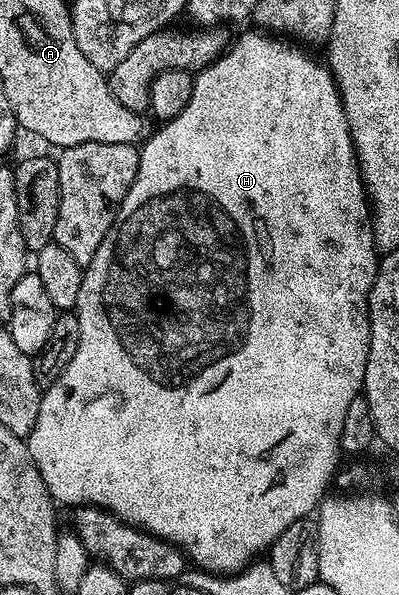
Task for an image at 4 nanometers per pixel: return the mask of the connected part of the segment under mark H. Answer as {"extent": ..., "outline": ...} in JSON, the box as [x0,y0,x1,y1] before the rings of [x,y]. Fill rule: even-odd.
{"extent":[27,31,379,575],"outline":[[[265,31],[245,33],[237,42],[230,44],[220,56],[210,61],[204,69],[194,76],[191,99],[179,115],[160,126],[161,130],[150,132],[147,140],[140,146],[141,162],[137,168],[137,178],[131,183],[127,195],[117,206],[113,215],[113,225],[107,231],[103,243],[95,251],[95,255],[84,266],[79,287],[79,299],[75,310],[79,319],[79,343],[75,347],[75,355],[67,367],[52,382],[50,389],[46,388],[41,395],[39,415],[35,415],[35,427],[27,438],[29,454],[47,487],[54,502],[72,507],[93,505],[97,509],[106,509],[114,513],[121,521],[128,525],[135,525],[154,533],[178,545],[190,562],[193,561],[198,570],[228,575],[240,571],[254,560],[256,553],[264,554],[275,539],[291,523],[308,518],[320,506],[326,496],[325,488],[329,480],[338,472],[337,460],[343,457],[341,452],[341,432],[343,419],[347,415],[347,407],[356,397],[362,396],[365,384],[365,368],[369,362],[369,292],[377,278],[379,264],[379,250],[373,243],[373,226],[371,224],[371,206],[361,180],[361,171],[357,164],[357,155],[353,152],[353,140],[349,135],[349,124],[345,119],[345,109],[341,106],[341,95],[337,92],[337,83],[329,71],[328,64],[308,57],[301,49],[289,49],[290,42],[277,35],[270,35]]]}

